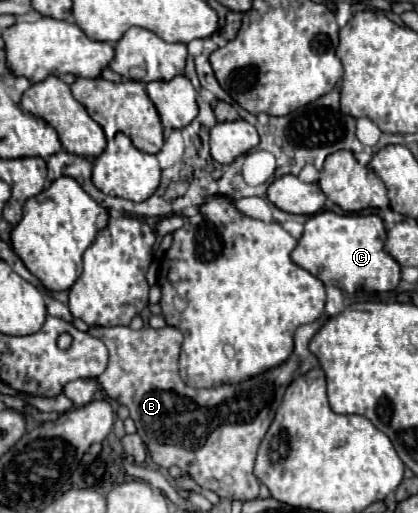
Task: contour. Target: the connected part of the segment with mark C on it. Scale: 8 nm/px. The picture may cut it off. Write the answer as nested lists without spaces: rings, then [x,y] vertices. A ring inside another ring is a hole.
[[[323,210],[305,222],[303,236],[291,252],[291,260],[307,272],[313,272],[313,276],[317,276],[325,286],[335,286],[349,294],[357,290],[389,292],[397,288],[401,280],[401,268],[383,250],[385,236],[387,230],[378,215],[335,214]]]

